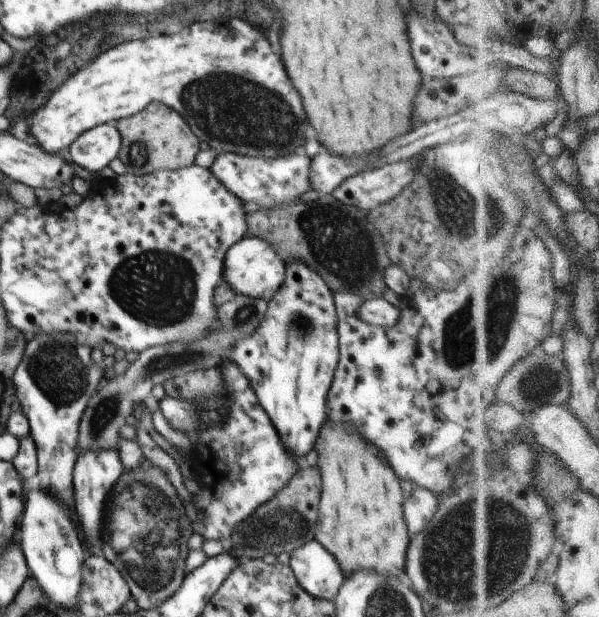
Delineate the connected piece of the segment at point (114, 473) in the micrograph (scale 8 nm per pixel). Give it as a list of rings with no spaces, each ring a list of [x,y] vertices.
[[[97,449],[97,451],[79,451],[77,455],[77,461],[75,461],[75,468],[73,469],[73,497],[75,497],[75,511],[79,515],[79,525],[81,525],[81,531],[87,539],[87,545],[89,545],[88,555],[101,555],[99,549],[102,549],[106,540],[103,538],[103,509],[107,505],[107,497],[111,495],[111,489],[115,489],[115,483],[119,481],[119,477],[123,475],[124,466],[121,463],[120,454],[117,453],[117,449]]]

